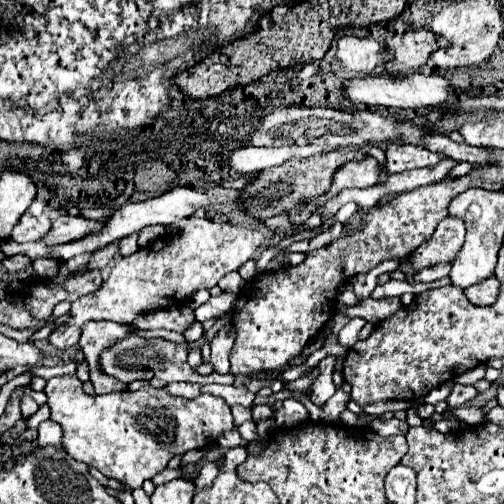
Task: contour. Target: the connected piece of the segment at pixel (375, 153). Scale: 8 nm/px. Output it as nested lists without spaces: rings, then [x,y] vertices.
[[[364,144],[362,146],[353,147],[356,150],[361,150],[366,155],[374,157],[378,162],[385,163],[385,151],[377,146],[373,146],[371,144]]]

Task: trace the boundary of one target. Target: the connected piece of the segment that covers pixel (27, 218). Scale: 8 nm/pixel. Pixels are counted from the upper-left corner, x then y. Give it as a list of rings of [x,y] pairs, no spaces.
[[[29,210],[19,218],[19,222],[15,224],[11,238],[15,242],[35,242],[41,240],[51,228],[51,220],[41,214],[41,216],[33,216]]]

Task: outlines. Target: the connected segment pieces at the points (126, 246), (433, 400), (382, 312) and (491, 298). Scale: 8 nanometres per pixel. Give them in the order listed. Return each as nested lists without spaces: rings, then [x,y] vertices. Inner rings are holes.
[[[131,234],[131,236],[127,236],[127,238],[123,238],[123,240],[119,240],[119,252],[121,252],[121,256],[127,256],[127,254],[133,254],[139,246],[137,246],[137,234]]]
[[[449,382],[449,384],[441,384],[439,388],[431,390],[429,396],[425,396],[425,400],[427,400],[429,404],[437,404],[437,402],[441,402],[441,400],[445,400],[445,398],[449,396],[451,388],[453,388],[453,382]]]
[[[365,298],[363,302],[359,302],[356,306],[347,306],[338,303],[338,313],[347,317],[361,317],[371,324],[379,324],[381,320],[389,318],[391,314],[395,314],[401,308],[401,300],[399,298],[383,298],[383,300],[373,300],[373,298]]]
[[[491,276],[489,280],[483,280],[471,288],[465,288],[463,290],[465,296],[471,300],[471,304],[475,306],[489,306],[497,300],[499,296],[499,282],[495,276]]]

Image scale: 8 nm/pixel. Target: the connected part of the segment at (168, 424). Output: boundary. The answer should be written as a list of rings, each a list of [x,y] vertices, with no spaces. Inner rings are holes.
[[[57,376],[49,378],[49,380],[47,380],[47,386],[45,386],[47,404],[49,404],[49,408],[51,408],[51,420],[55,420],[57,424],[61,424],[61,428],[63,428],[63,448],[67,450],[67,454],[69,454],[71,458],[75,458],[75,460],[79,460],[79,462],[85,462],[87,466],[97,468],[97,470],[99,470],[101,474],[105,474],[107,478],[115,478],[115,480],[123,482],[129,490],[139,488],[145,480],[149,480],[149,478],[153,478],[155,474],[159,474],[175,454],[185,454],[189,448],[205,448],[205,446],[211,446],[211,444],[217,442],[217,438],[219,438],[223,432],[227,432],[227,430],[233,428],[233,416],[231,416],[231,410],[229,410],[227,402],[225,402],[225,400],[219,400],[219,398],[215,398],[215,396],[211,396],[211,394],[199,394],[197,398],[187,400],[187,398],[181,398],[181,396],[171,396],[165,388],[157,390],[157,388],[153,388],[153,386],[143,386],[143,388],[139,388],[137,392],[123,390],[123,392],[111,392],[111,394],[101,394],[101,396],[97,396],[97,394],[95,394],[95,396],[89,396],[89,394],[83,392],[82,387],[83,383],[77,376]]]

